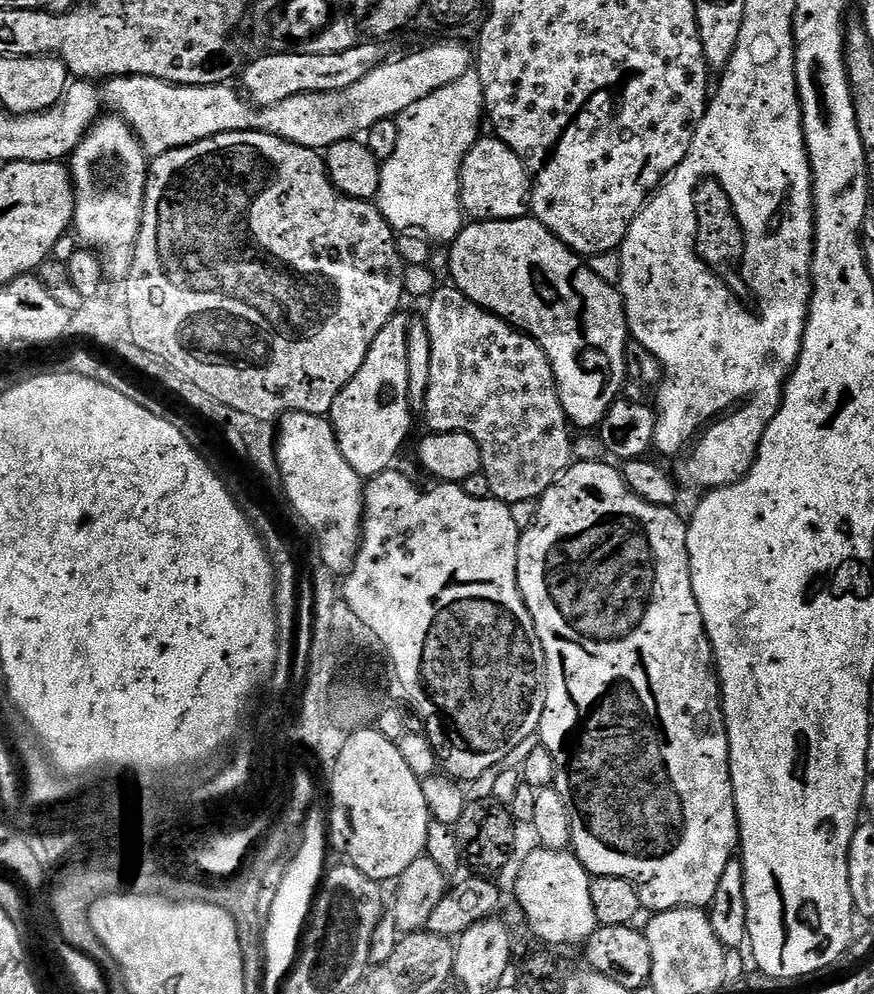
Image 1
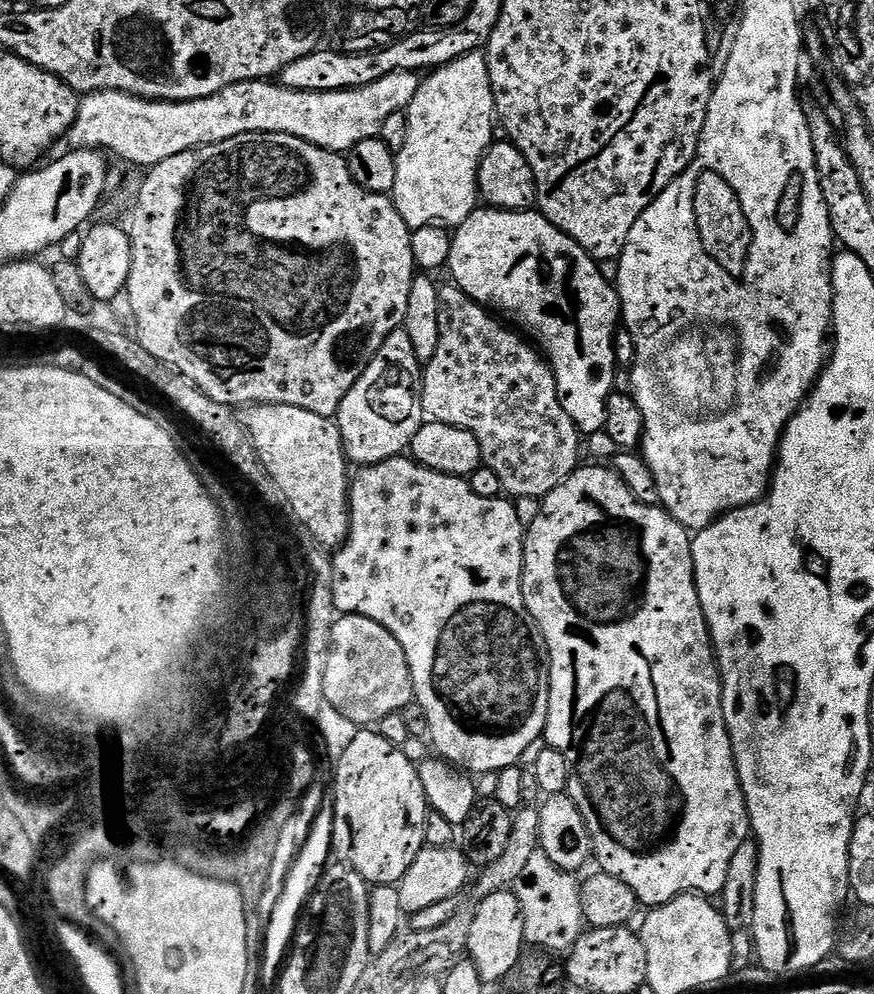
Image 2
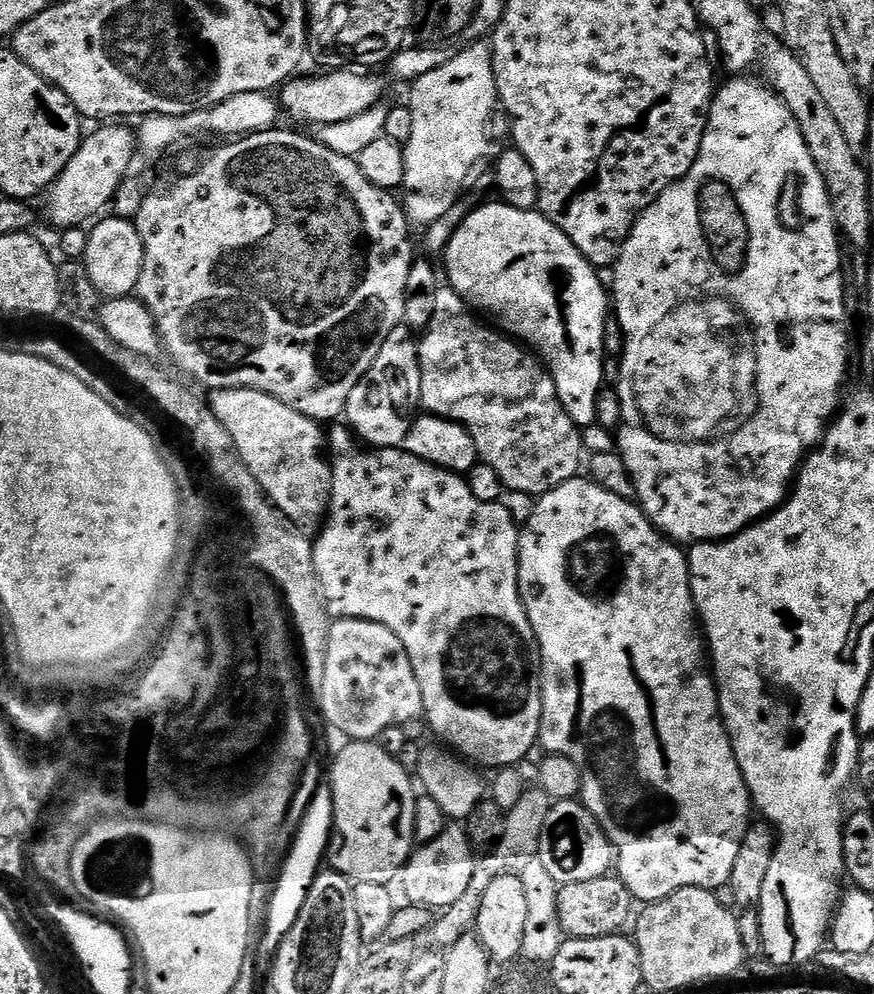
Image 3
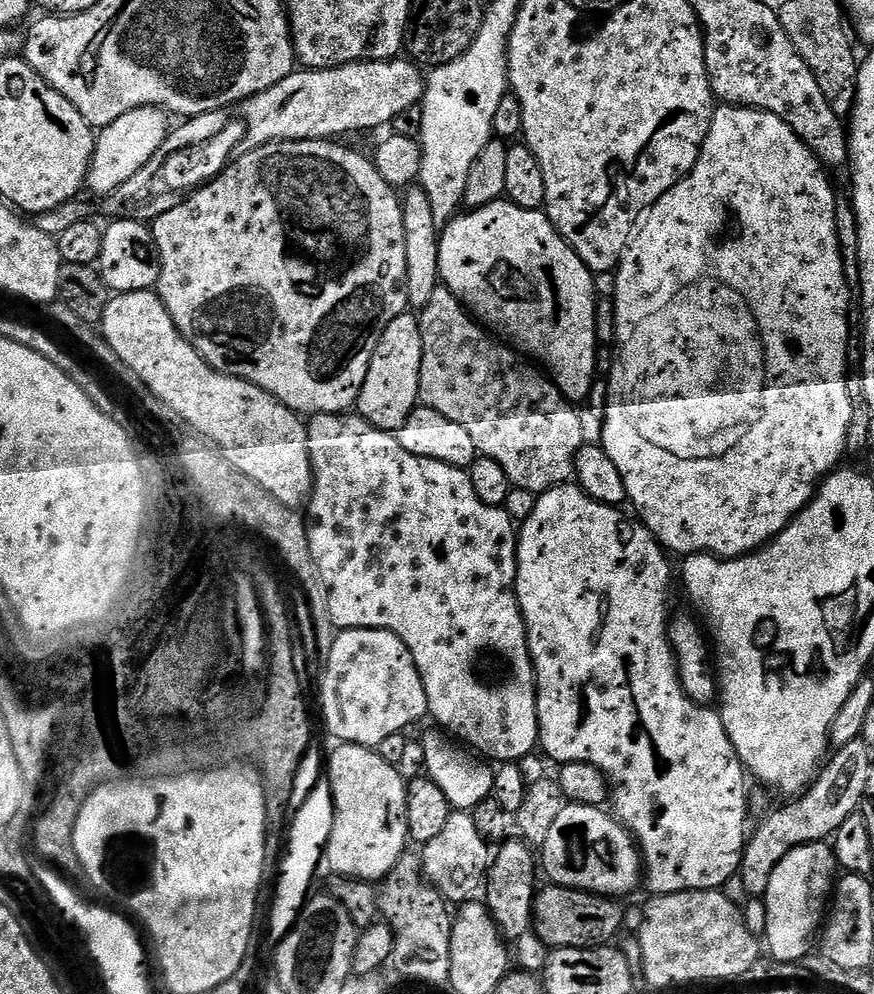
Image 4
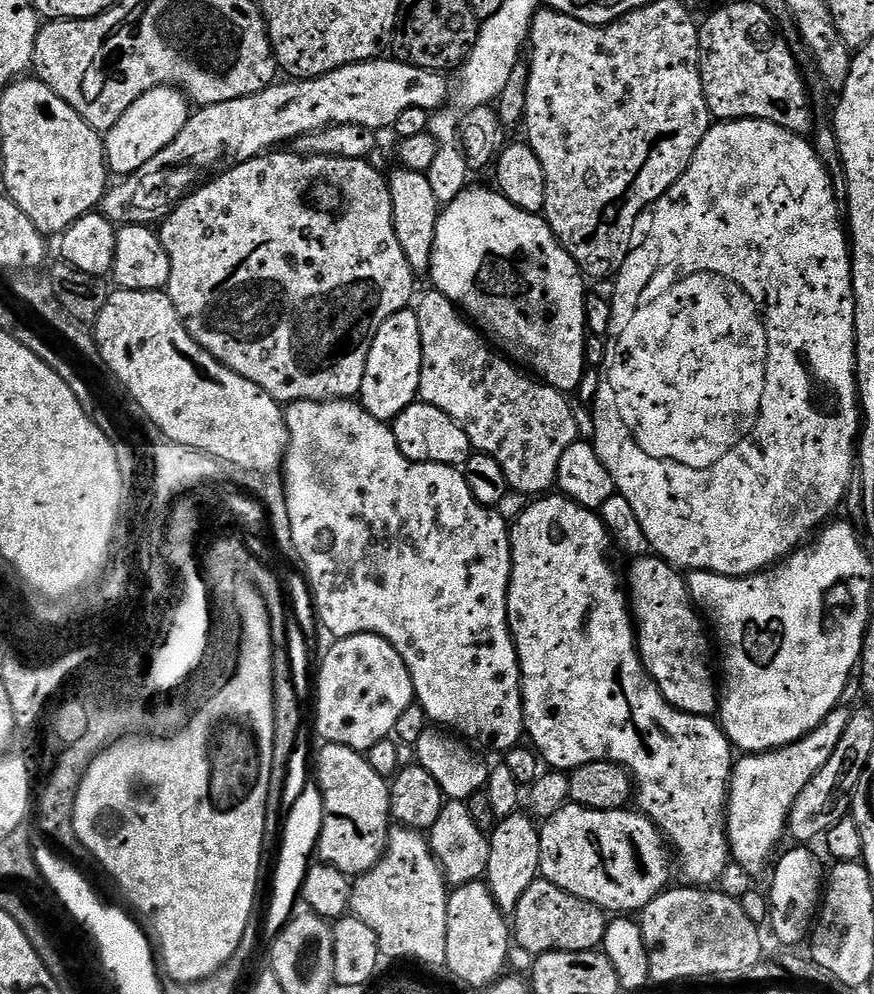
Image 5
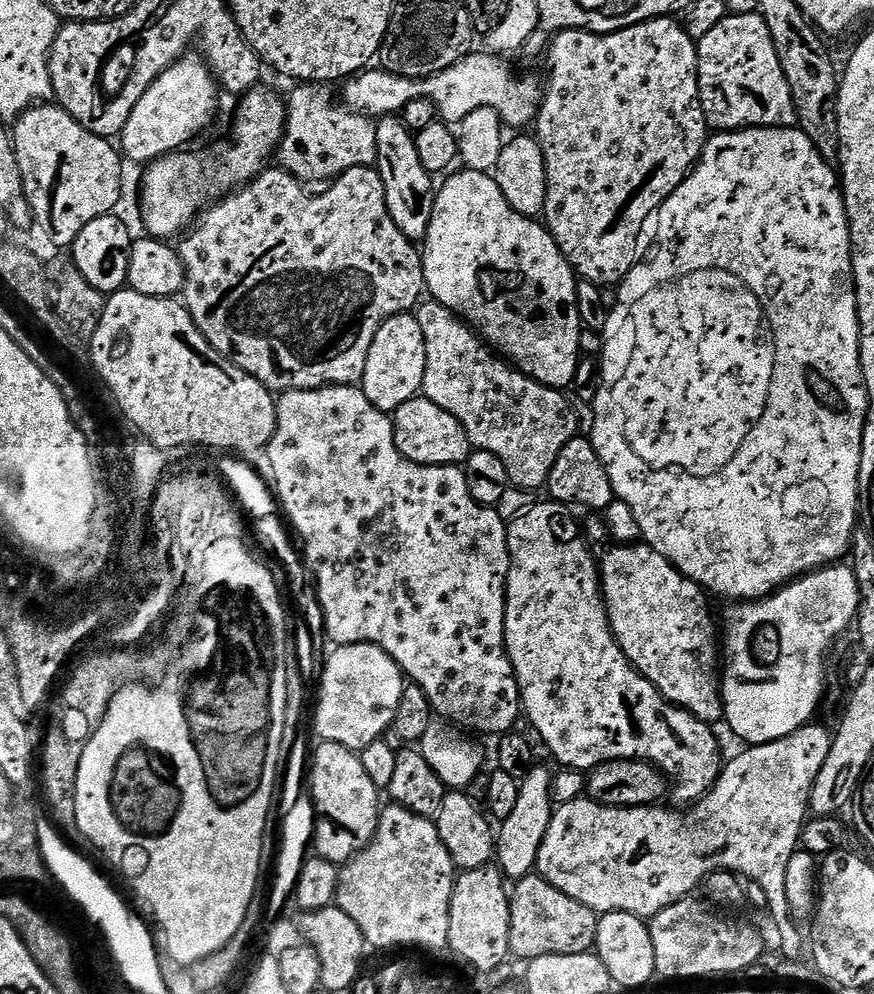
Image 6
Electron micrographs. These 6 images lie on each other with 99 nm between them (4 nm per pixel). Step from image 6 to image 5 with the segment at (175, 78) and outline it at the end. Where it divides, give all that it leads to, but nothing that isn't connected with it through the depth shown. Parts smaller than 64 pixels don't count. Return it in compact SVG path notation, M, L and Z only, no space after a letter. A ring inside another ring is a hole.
M165 86L142 94L142 98L138 98L138 102L134 102L134 106L130 106L130 110L126 110L126 114L122 114L122 118L118 118L118 122L114 122L114 126L103 137L109 169L115 175L117 172L117 177L127 178L146 166L146 162L150 162L154 154L166 150L166 146L170 146L170 142L178 138L189 115L190 101L178 88Z

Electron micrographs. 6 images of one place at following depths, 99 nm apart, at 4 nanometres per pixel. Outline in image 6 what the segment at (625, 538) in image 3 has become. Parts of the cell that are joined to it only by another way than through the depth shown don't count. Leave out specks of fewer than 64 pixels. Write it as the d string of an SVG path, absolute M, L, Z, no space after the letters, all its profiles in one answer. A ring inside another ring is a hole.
M547 502L533 503L530 510L521 516L515 516L508 524L508 585L504 591L504 651L508 653L512 663L512 672L520 687L520 703L523 715L528 716L534 731L540 735L542 743L548 747L548 752L557 760L560 768L578 768L591 770L607 760L647 760L656 765L670 784L670 796L677 800L677 805L691 806L701 800L720 777L722 759L720 760L720 744L716 741L713 725L703 724L696 716L691 716L685 708L677 708L664 699L663 694L655 688L643 674L626 658L626 654L618 646L608 621L608 612L604 609L604 593L600 586L600 569L597 557L592 556L588 549L589 541L582 535L582 524L572 517L573 509L567 504Z

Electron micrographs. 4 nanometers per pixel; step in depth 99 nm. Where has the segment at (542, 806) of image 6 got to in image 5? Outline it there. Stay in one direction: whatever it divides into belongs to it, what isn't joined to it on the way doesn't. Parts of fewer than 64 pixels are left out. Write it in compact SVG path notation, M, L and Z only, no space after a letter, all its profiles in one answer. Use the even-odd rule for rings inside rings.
M517 814L515 816L506 816L497 823L496 829L490 833L490 843L492 845L492 853L488 863L486 883L489 890L494 894L500 909L505 914L512 914L515 913L518 900L522 898L522 894L526 894L526 886L530 886L540 876L540 828L531 815Z

